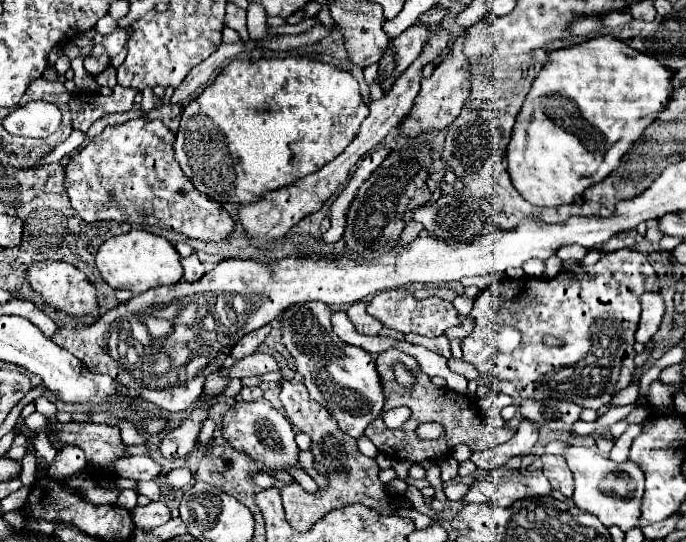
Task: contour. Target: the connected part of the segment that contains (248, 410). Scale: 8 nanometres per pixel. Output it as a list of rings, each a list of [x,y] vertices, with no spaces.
[[[238,398],[232,408],[224,414],[222,420],[222,438],[238,452],[248,454],[250,458],[262,462],[270,470],[288,470],[288,468],[302,468],[298,460],[300,448],[296,446],[296,434],[292,424],[280,414],[268,400],[260,398],[254,402],[244,402]]]

